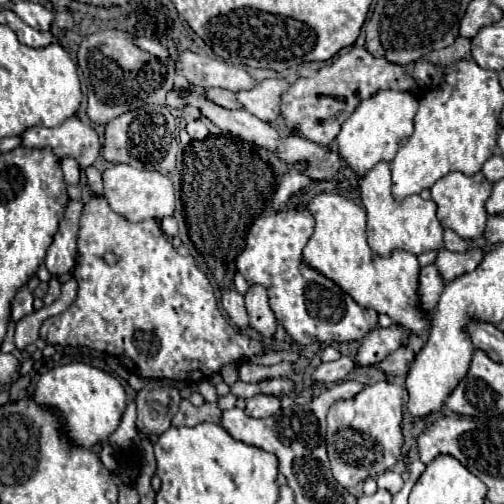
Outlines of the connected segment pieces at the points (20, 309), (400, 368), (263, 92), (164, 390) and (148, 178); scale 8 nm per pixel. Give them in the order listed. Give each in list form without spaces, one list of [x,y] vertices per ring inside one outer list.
[[[21,287],[11,303],[11,321],[19,323],[23,317],[31,315],[35,309],[33,309],[33,295],[29,293],[27,287]]]
[[[399,347],[393,355],[389,355],[389,359],[383,359],[381,363],[375,363],[373,367],[387,375],[405,375],[413,357],[415,353],[409,347]]]
[[[263,79],[249,91],[239,91],[237,101],[261,121],[275,121],[279,117],[281,95],[287,91],[287,79]]]
[[[147,381],[147,385],[137,393],[137,427],[149,439],[151,435],[161,435],[171,427],[171,419],[177,413],[179,393],[167,387],[163,381]]]
[[[113,165],[103,173],[103,195],[107,197],[111,209],[131,221],[145,221],[145,219],[165,219],[175,213],[175,193],[173,183],[165,173],[159,171],[141,171],[129,165]]]

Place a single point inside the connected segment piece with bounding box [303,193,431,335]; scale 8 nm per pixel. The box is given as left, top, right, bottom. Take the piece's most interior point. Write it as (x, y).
(339, 249)

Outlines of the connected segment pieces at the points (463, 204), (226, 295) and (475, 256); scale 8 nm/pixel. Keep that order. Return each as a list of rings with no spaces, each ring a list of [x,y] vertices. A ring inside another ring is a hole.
[[[449,173],[447,177],[439,179],[431,187],[431,195],[433,195],[433,201],[437,203],[437,219],[443,227],[453,229],[463,239],[477,239],[483,235],[485,221],[487,221],[485,203],[491,195],[491,183],[483,177],[483,173],[477,173],[471,177],[463,173]]]
[[[235,287],[223,291],[221,303],[223,303],[223,309],[227,311],[227,315],[231,317],[231,321],[233,321],[237,327],[245,329],[245,327],[249,325],[249,317],[247,317],[245,305],[243,305],[243,295],[241,295]]]
[[[443,249],[443,251],[439,251],[435,265],[445,281],[453,281],[455,277],[459,277],[463,273],[473,271],[481,263],[481,259],[483,259],[481,249],[469,249],[465,253],[455,253],[455,251]]]

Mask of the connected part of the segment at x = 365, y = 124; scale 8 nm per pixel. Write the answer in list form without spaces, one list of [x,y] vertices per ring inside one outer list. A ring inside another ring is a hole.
[[[377,91],[377,95],[371,95],[369,99],[363,99],[359,107],[353,111],[353,115],[341,125],[341,131],[337,135],[339,155],[353,167],[355,173],[365,175],[373,165],[379,161],[391,161],[397,153],[397,149],[409,139],[413,133],[413,117],[417,111],[417,97],[409,91]]]

